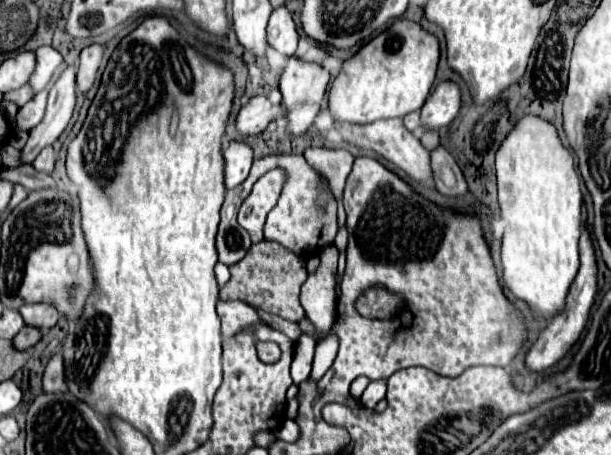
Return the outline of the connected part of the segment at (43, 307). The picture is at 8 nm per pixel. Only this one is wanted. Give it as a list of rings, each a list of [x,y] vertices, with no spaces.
[[[39,303],[39,305],[23,305],[21,311],[19,311],[25,319],[27,325],[33,325],[33,327],[39,327],[41,331],[47,331],[51,329],[57,321],[59,321],[59,311],[49,305],[49,303]]]

